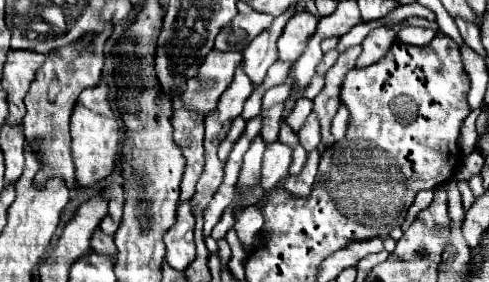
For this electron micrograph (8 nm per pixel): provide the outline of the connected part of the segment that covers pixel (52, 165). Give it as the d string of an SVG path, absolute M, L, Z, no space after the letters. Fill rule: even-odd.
M106 25L106 29L102 33L88 33L84 35L82 39L86 37L94 37L94 49L84 49L84 45L78 41L78 43L72 43L68 47L58 47L54 49L50 55L46 55L46 61L44 65L36 71L36 77L34 81L30 83L30 89L26 93L26 115L24 115L24 135L26 135L26 141L30 143L30 147L36 151L38 155L38 161L40 161L40 171L38 175L34 177L34 185L42 185L46 183L46 179L50 177L60 177L66 181L66 187L68 189L74 189L76 187L76 167L74 167L74 161L72 161L72 151L70 151L70 115L72 115L72 109L76 105L76 99L78 95L86 89L86 87L92 87L101 80L102 67L104 66L105 54L103 52L106 39L110 37L112 33L112 27Z

